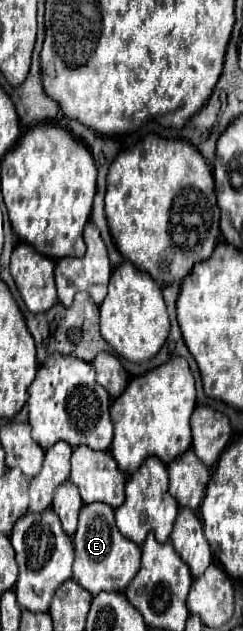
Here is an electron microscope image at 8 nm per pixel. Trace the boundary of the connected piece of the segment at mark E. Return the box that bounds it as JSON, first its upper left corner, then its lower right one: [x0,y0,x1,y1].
[74,504,140,596]

